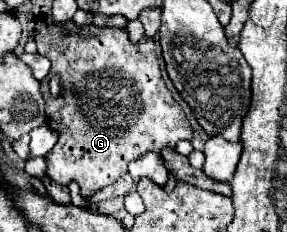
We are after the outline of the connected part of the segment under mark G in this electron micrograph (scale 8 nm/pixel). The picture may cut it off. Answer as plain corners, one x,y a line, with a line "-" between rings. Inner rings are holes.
65,23
65,27
71,29
69,35
61,33
63,25
55,25
47,35
35,35
37,53
51,61
51,73
41,81
41,93
47,103
47,123
59,135
45,161
47,175
55,183
69,185
75,181
79,193
89,199
125,175
129,161
145,153
161,155
165,147
175,149
181,139
191,141
193,129
161,77
151,37
131,43
125,29
89,27
95,35
83,39
79,37
81,27
75,23
-
53,75
61,79
59,97
49,93

